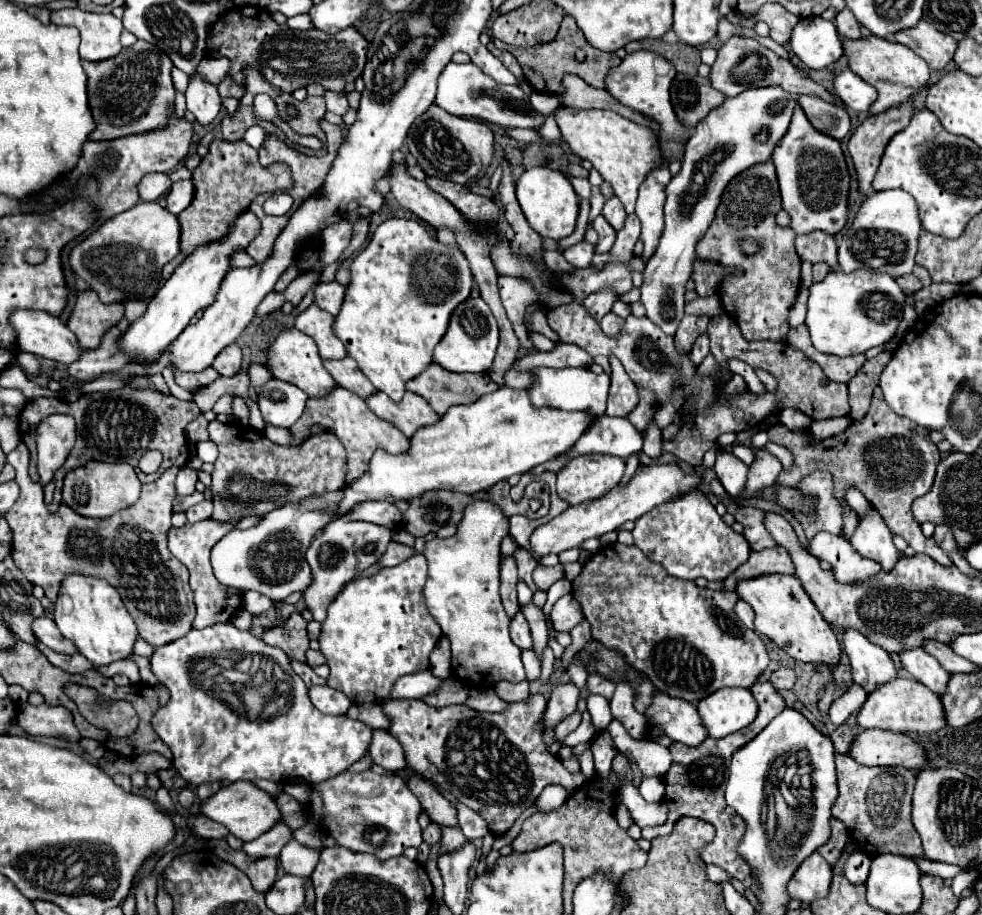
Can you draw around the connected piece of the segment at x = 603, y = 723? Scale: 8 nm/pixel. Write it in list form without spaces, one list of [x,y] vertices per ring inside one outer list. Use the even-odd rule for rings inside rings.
[[[590,694],[587,699],[587,710],[591,715],[591,721],[597,731],[605,731],[607,725],[611,723],[611,711],[609,701],[603,699],[601,695]]]

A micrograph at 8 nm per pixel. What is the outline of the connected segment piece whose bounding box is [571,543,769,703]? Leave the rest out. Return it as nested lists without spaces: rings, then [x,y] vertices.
[[[615,543],[613,549],[595,553],[573,579],[571,593],[581,603],[585,619],[591,623],[591,635],[603,645],[619,649],[635,669],[645,673],[645,677],[667,695],[697,703],[723,687],[749,689],[769,665],[763,639],[747,629],[733,611],[737,601],[733,591],[711,591],[699,587],[695,581],[681,581],[669,575],[661,565],[649,561],[635,545],[625,547]]]

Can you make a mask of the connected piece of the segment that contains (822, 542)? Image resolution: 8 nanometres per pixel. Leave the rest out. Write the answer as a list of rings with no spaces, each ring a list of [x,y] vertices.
[[[827,531],[817,533],[807,541],[807,551],[831,565],[831,571],[837,581],[851,583],[851,581],[865,581],[881,571],[881,565],[873,559],[859,557],[859,553],[849,545],[847,539],[841,535],[831,535]]]

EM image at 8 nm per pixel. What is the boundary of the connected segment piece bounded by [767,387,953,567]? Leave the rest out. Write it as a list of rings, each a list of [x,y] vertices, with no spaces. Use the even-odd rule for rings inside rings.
[[[877,387],[873,393],[871,407],[867,415],[859,421],[853,421],[843,433],[813,441],[811,433],[807,429],[791,431],[783,423],[775,423],[767,429],[769,439],[773,443],[785,445],[795,455],[795,465],[791,471],[781,471],[779,483],[783,487],[797,487],[809,473],[817,469],[831,471],[835,477],[835,495],[839,499],[845,497],[849,487],[859,489],[867,501],[881,513],[891,533],[901,535],[909,547],[915,553],[925,553],[931,559],[935,559],[943,567],[953,567],[953,561],[935,545],[931,537],[925,537],[921,533],[919,523],[915,523],[911,515],[911,503],[913,499],[925,495],[935,477],[937,463],[941,459],[941,453],[935,443],[929,441],[929,429],[915,425],[913,421],[907,421],[905,417],[895,415],[883,401],[883,393]]]

